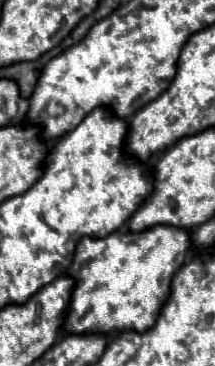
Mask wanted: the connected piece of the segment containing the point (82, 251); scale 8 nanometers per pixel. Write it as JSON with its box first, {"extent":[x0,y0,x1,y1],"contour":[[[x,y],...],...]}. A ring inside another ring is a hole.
{"extent":[63,225,191,333],"contour":[[[155,225],[155,227],[149,227],[145,229],[143,233],[137,231],[113,231],[105,237],[83,237],[79,243],[77,243],[77,253],[75,253],[75,259],[73,259],[73,265],[69,267],[69,275],[75,277],[75,291],[71,295],[71,303],[69,303],[69,311],[67,311],[67,317],[65,317],[65,325],[63,329],[69,331],[69,333],[119,333],[121,329],[137,329],[139,333],[149,329],[149,325],[153,325],[153,321],[157,321],[157,315],[161,313],[167,297],[169,297],[169,285],[171,285],[171,279],[173,279],[173,273],[177,273],[177,269],[185,263],[187,259],[187,253],[191,249],[191,233],[187,229],[181,229],[181,227],[173,227],[173,225]]]}

